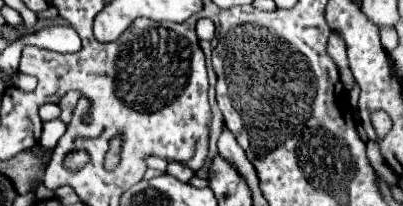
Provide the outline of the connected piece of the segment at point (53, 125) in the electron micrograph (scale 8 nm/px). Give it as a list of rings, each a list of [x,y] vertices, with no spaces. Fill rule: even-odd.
[[[60,118],[50,120],[50,122],[44,122],[44,124],[42,124],[40,144],[42,144],[44,148],[54,148],[56,142],[60,140],[60,136],[64,134],[64,130],[66,130],[66,124],[64,124]]]

